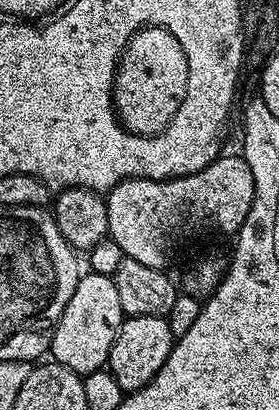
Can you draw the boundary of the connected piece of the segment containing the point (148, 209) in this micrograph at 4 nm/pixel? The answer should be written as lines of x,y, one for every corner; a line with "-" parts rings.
219,155
192,175
175,177
168,181
150,179
122,180
110,189
105,196
108,213
108,235
117,243
123,256
135,259
136,262
153,269
165,268
168,255
174,243
186,233
198,231
220,231
237,234
244,219
251,211
252,199
255,198
255,180
252,167
240,155
225,157

